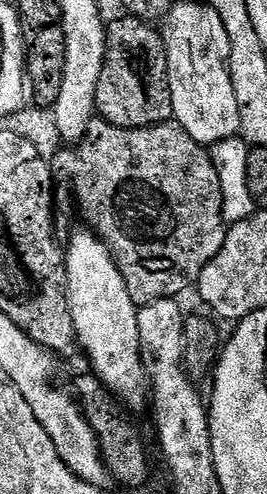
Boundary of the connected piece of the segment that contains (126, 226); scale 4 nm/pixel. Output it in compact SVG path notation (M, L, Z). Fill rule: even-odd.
M102 119L92 120L90 128L87 129L86 137L74 147L63 148L67 149L61 150L56 155L55 161L53 157L54 168L60 178L63 176L65 180L71 181L72 187L75 188L75 197L79 200L80 211L87 216L88 223L92 225L88 226L103 238L108 249L111 250L111 256L115 258L117 267L129 287L129 295L134 299L136 306L142 307L166 297L175 299L180 296L178 293L185 292L190 285L192 288L198 282L201 271L205 271L205 267L215 258L217 251L221 251L229 228L227 220L223 217L221 175L213 163L210 152L204 146L198 145L189 135L189 131L185 131L178 123L164 123L162 125L141 127L140 129L126 129L125 127L111 125Z

